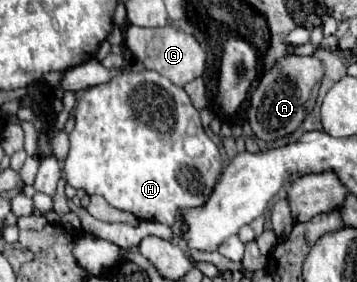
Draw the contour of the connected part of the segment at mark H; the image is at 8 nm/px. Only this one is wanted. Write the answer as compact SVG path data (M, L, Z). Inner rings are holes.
M157 71L119 73L109 83L85 89L75 105L75 129L69 133L69 141L69 157L63 163L67 183L75 189L85 189L87 195L101 195L115 209L129 211L145 221L171 225L179 207L203 205L221 173L219 149L203 131L199 113L193 109L187 93L183 87L157 75ZM191 139L199 141L197 157L187 149Z

